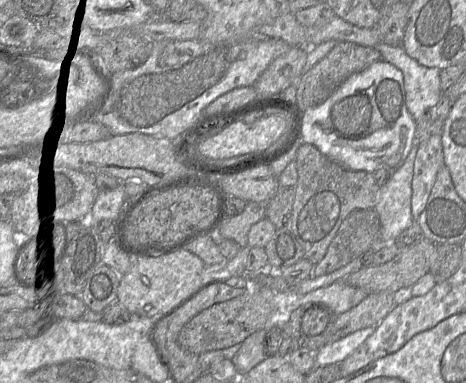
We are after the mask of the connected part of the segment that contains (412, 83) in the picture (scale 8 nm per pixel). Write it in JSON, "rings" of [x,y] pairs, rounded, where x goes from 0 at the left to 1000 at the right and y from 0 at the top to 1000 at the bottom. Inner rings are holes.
{"rings":[[[815,112],[807,120],[824,159],[854,175],[867,193],[871,272],[897,316],[953,251],[944,180],[914,175],[880,149],[863,120]]]}

